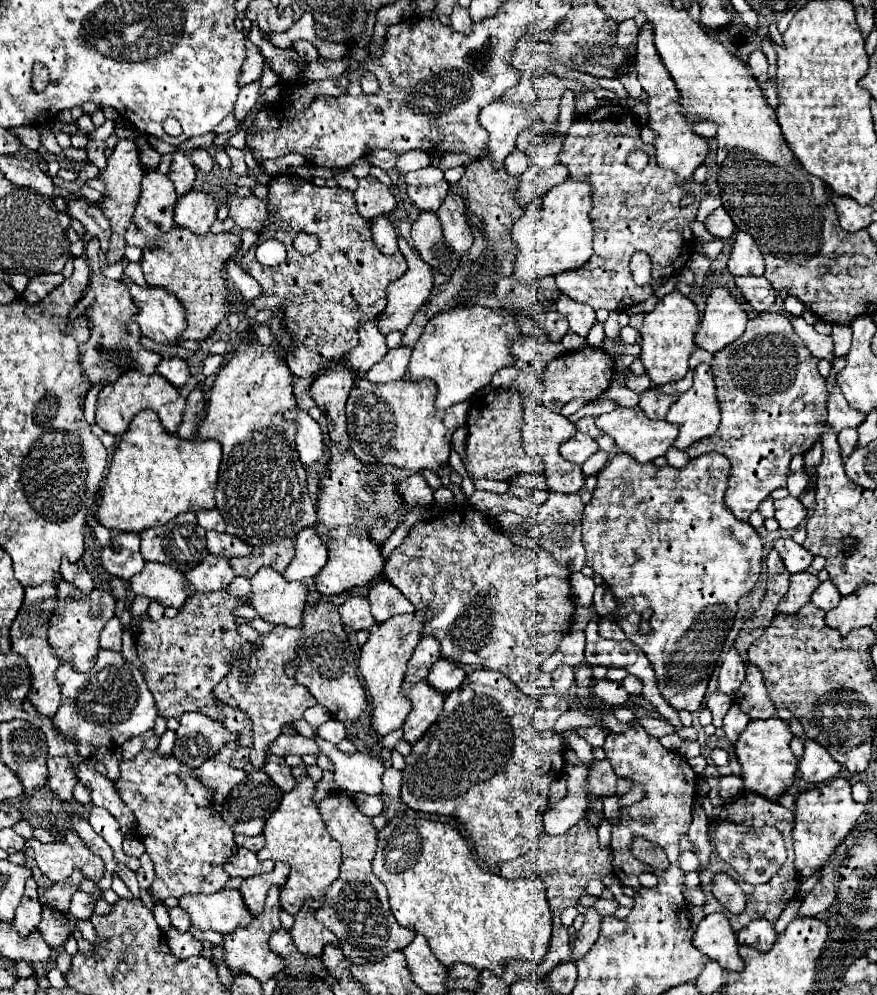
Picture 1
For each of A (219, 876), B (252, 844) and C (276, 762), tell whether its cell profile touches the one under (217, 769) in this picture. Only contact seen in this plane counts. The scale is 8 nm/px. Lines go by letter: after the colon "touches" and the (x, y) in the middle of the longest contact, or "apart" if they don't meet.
A: touches (204, 784)
B: apart
C: apart

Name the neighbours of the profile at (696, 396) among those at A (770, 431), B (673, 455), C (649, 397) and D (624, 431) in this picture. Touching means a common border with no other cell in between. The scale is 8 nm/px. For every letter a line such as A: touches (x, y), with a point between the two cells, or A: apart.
A: touches (719, 408)
B: touches (680, 448)
C: touches (671, 406)
D: touches (679, 429)

